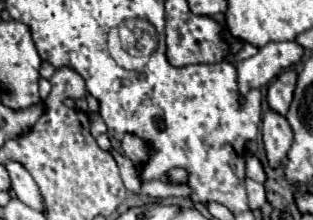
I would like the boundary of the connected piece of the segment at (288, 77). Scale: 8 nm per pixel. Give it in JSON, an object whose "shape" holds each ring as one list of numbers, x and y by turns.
{"shape":[[292,69,280,73,276,77,276,81,268,87,266,101,268,101,270,109,280,113,280,115,286,115,286,111,290,107,290,101,292,101,294,87,296,87,296,73]]}

